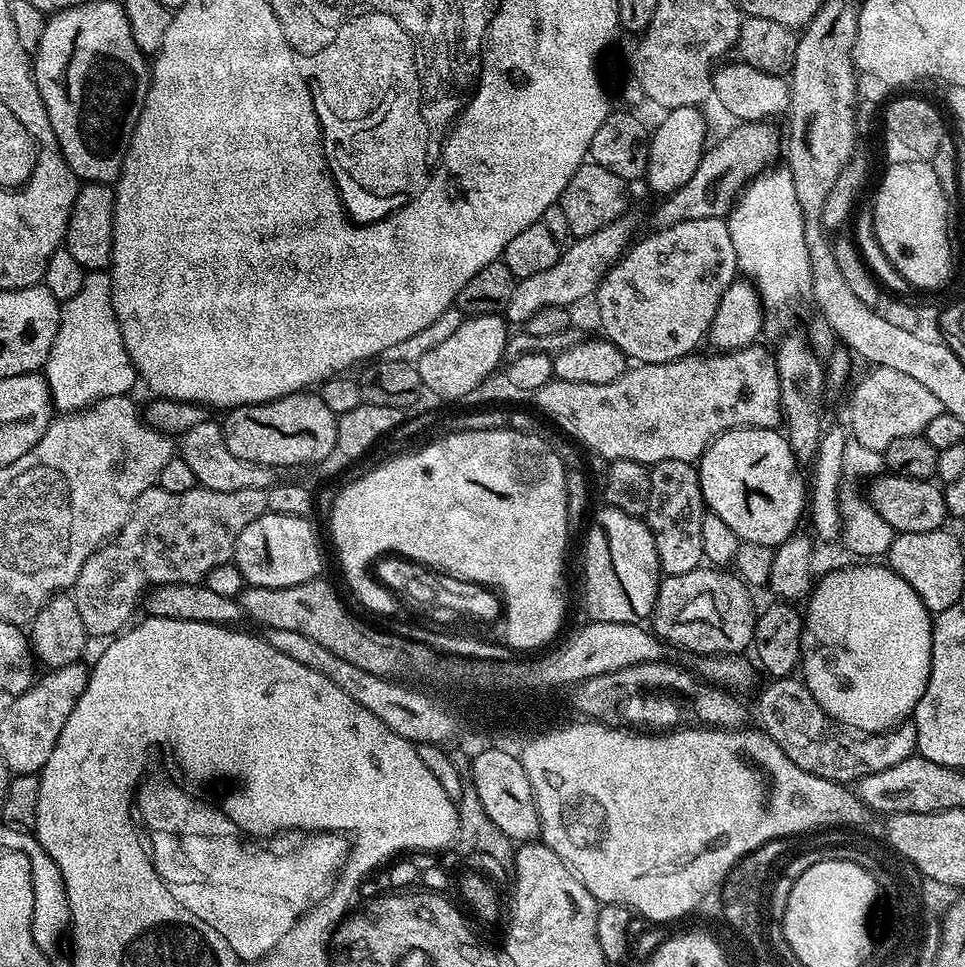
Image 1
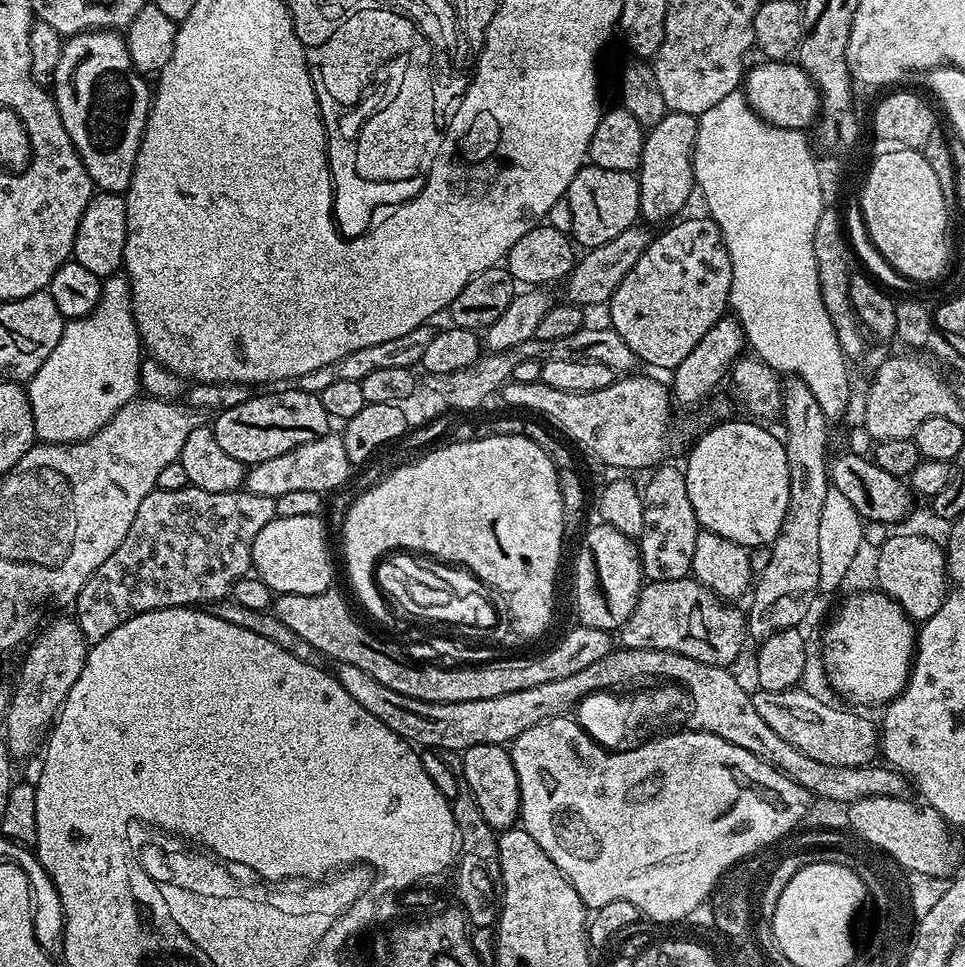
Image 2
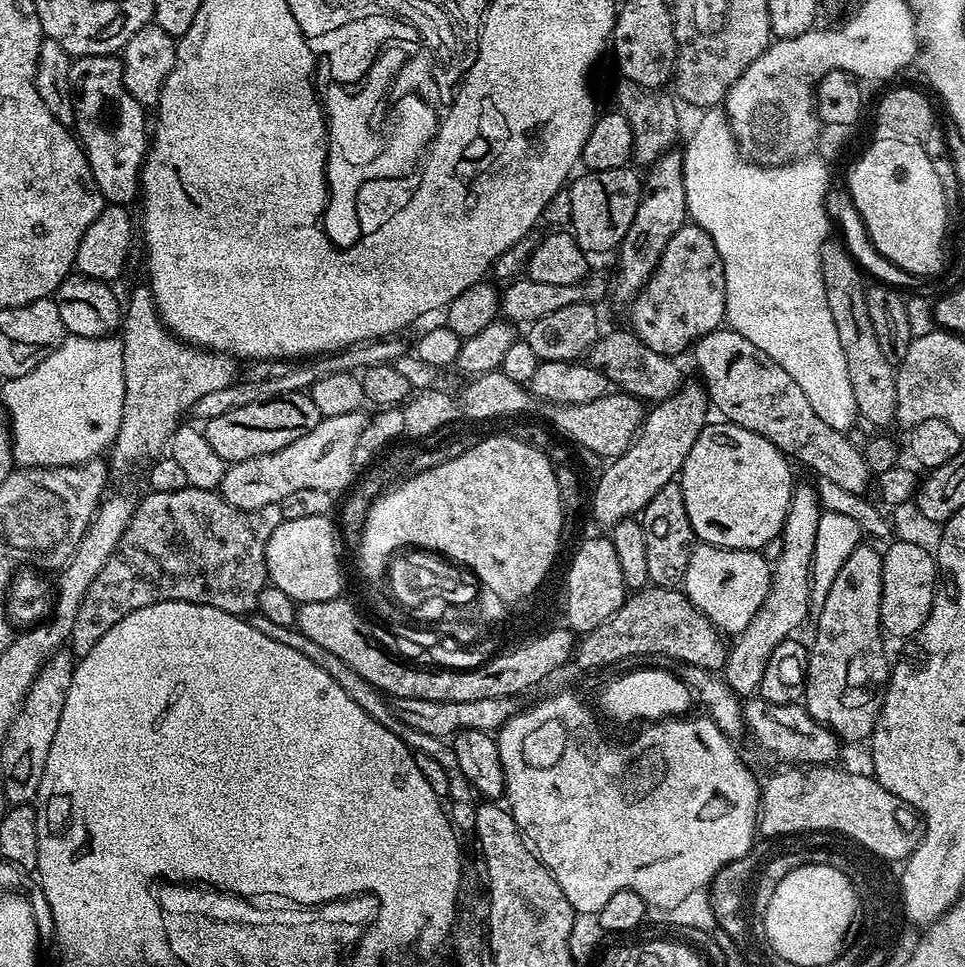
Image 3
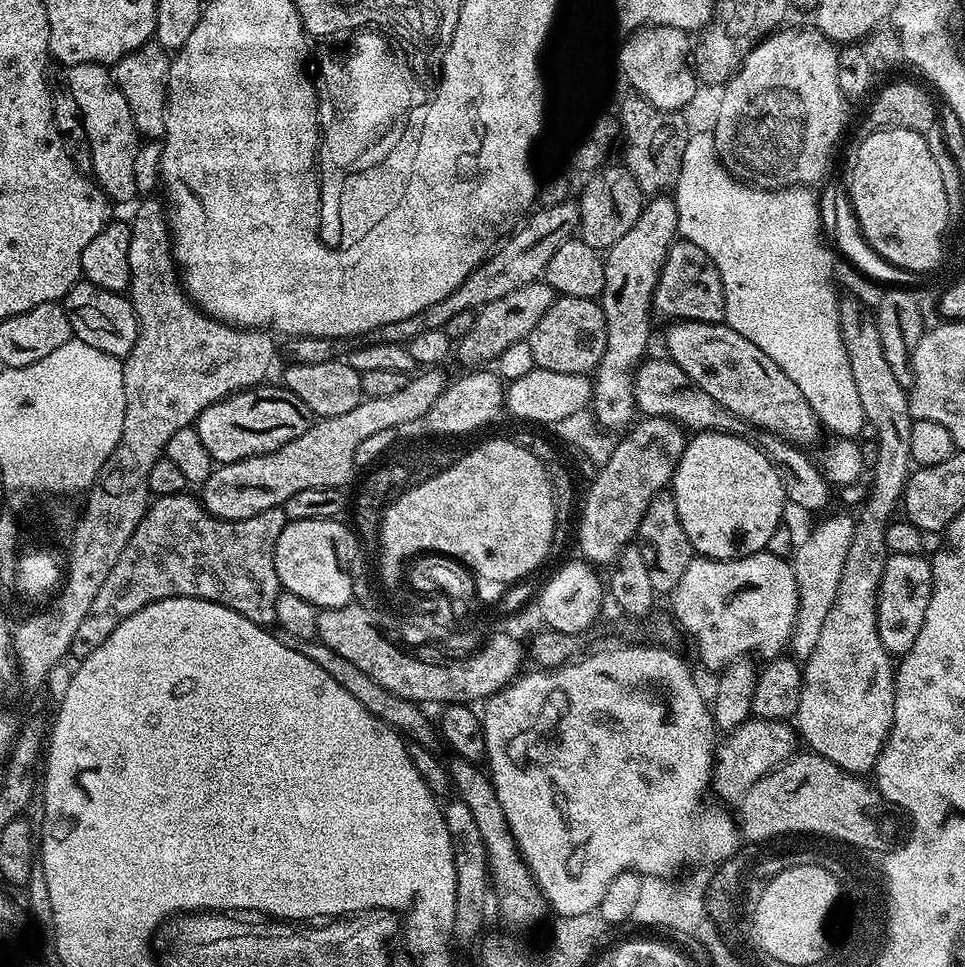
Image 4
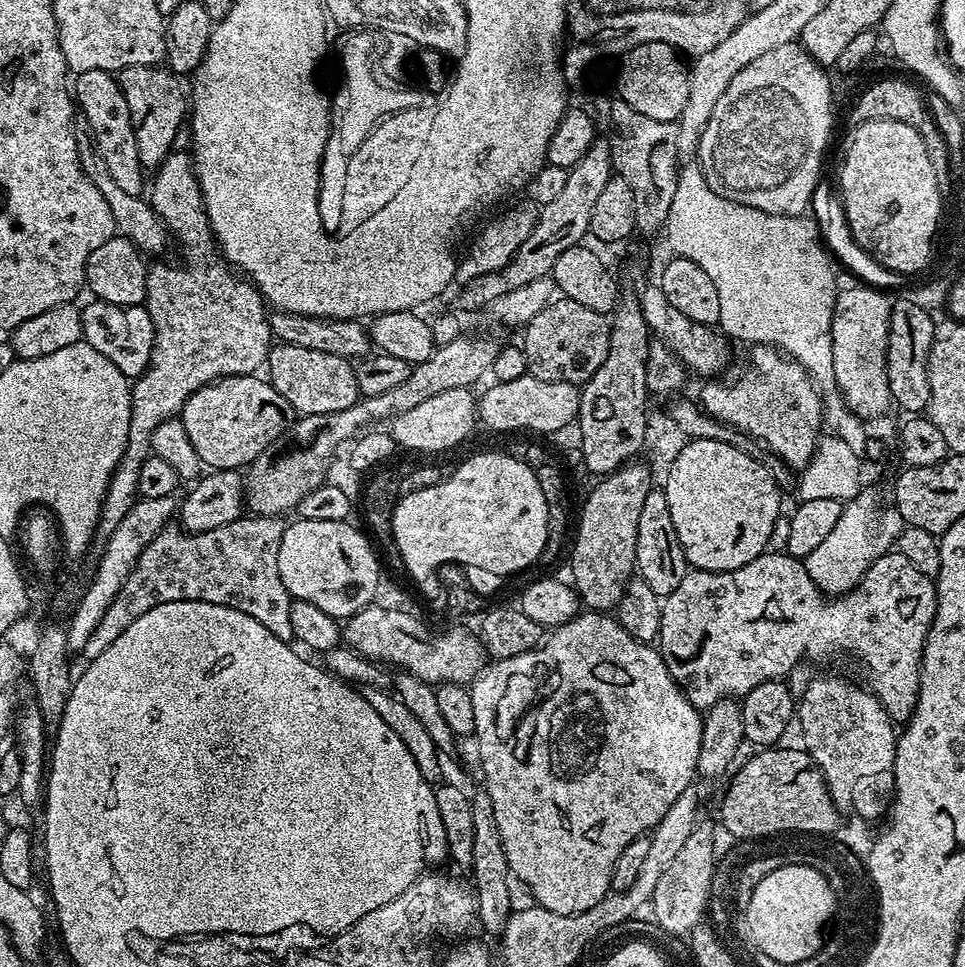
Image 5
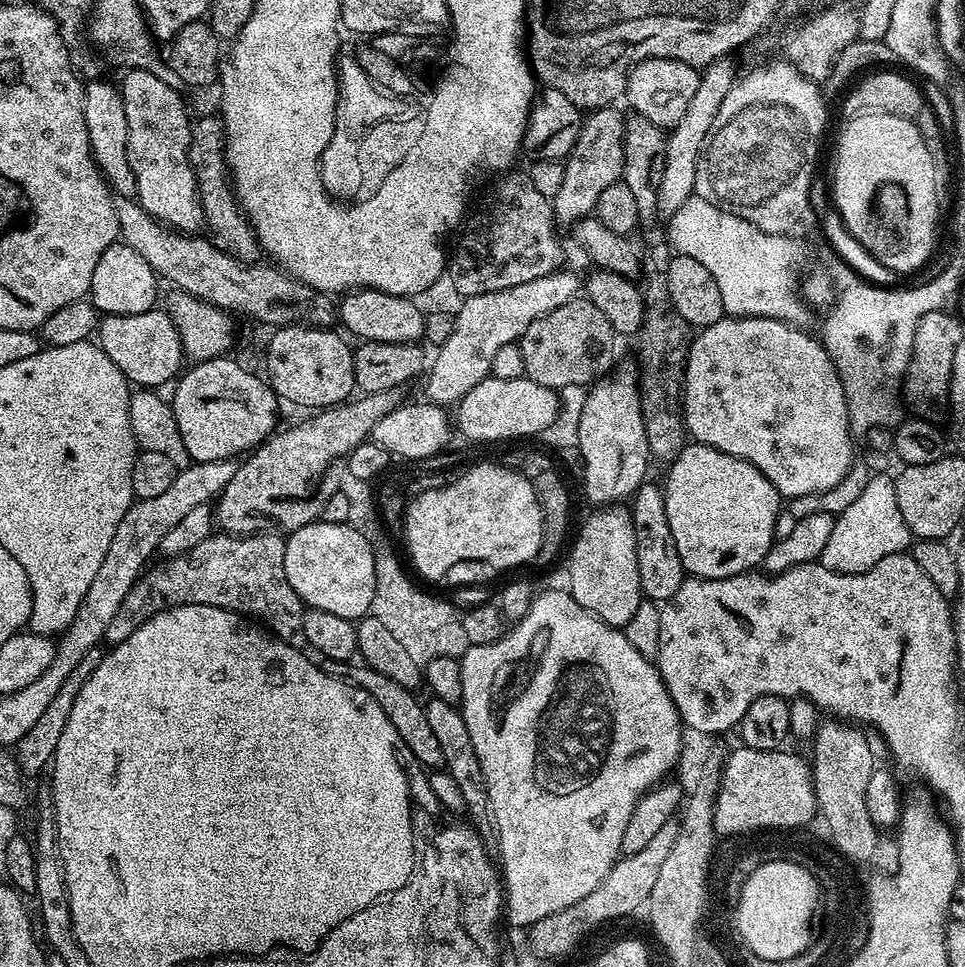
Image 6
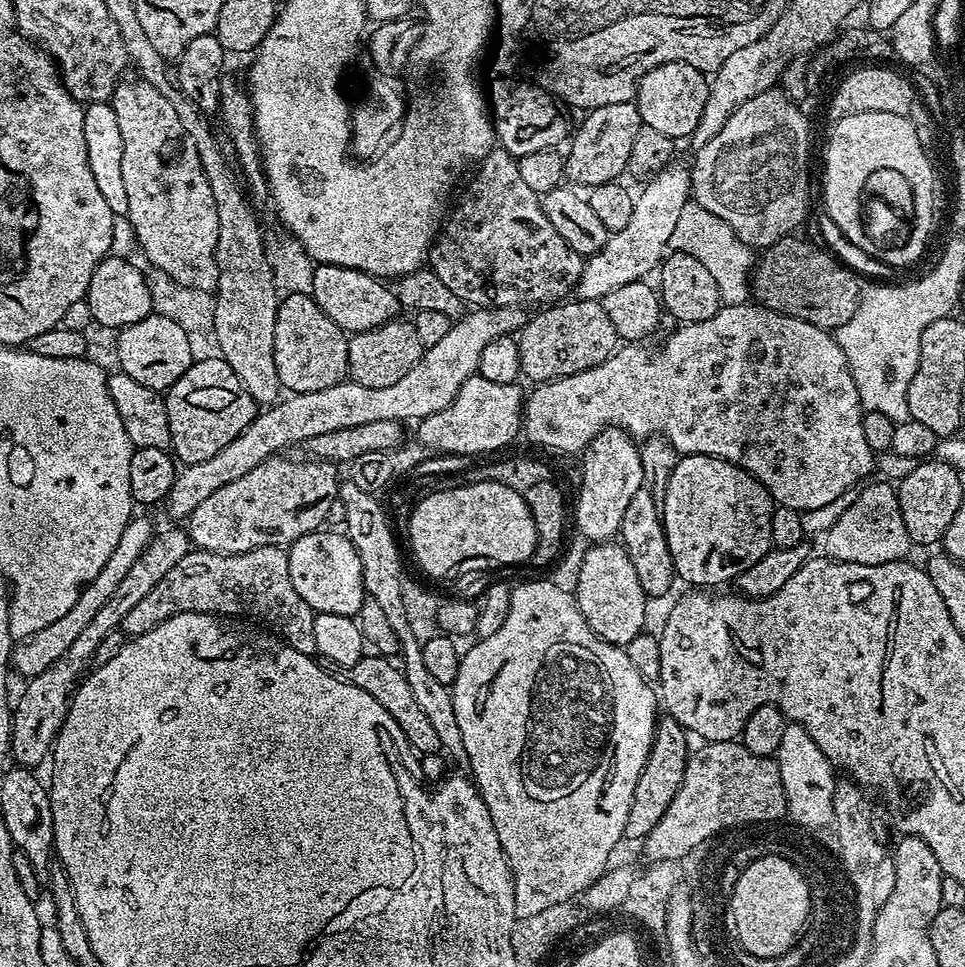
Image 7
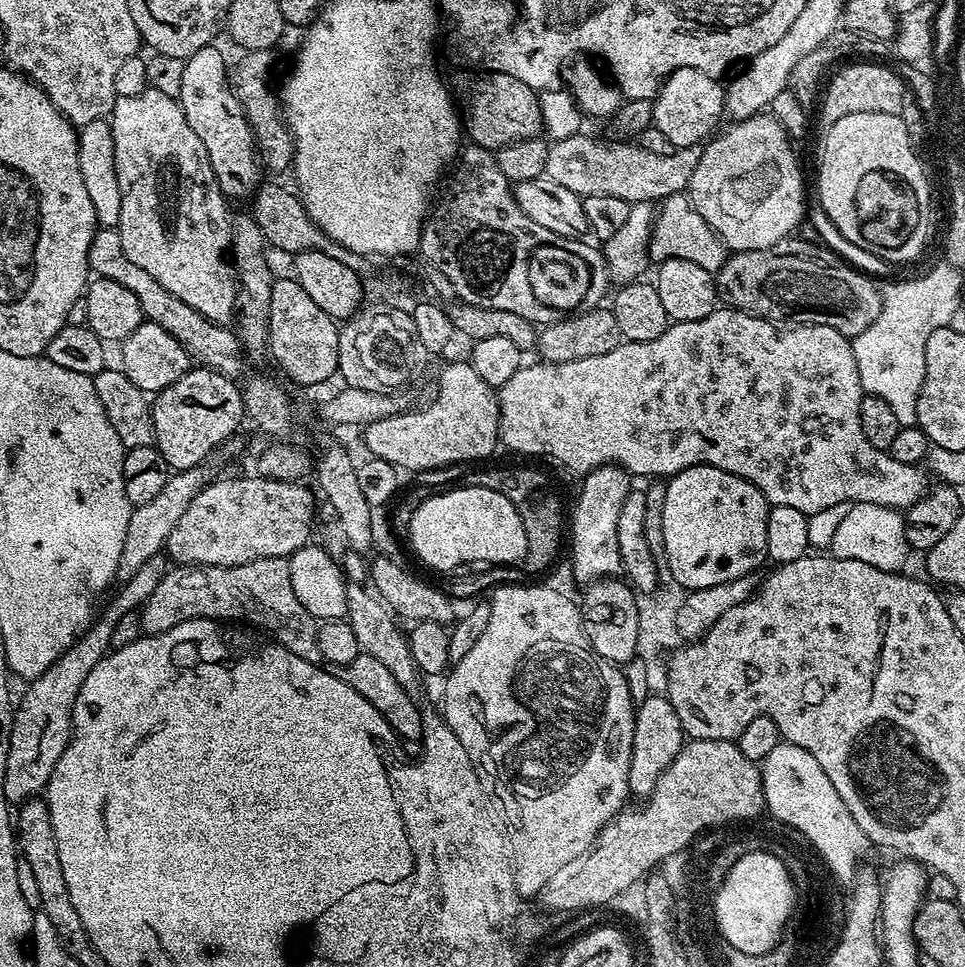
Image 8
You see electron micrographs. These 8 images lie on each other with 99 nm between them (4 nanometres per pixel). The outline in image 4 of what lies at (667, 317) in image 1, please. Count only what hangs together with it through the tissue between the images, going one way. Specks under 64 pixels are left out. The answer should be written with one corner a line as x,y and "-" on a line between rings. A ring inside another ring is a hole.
683,238
673,243
660,271
654,308
669,316
669,321
697,320
702,323
721,323
724,320
724,291
712,260
698,246

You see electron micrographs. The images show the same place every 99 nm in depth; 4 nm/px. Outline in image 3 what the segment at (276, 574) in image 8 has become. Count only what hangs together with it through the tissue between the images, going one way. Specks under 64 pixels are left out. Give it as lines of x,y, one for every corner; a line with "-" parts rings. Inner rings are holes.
189,487
173,492
149,491
147,495
141,504
139,501
135,505
110,562
106,562
98,578
90,582
90,590
86,590
82,606
78,606
78,618
74,618
70,641
71,651
77,657
90,654
90,650
98,646
98,638
105,636
106,630
118,626
126,614
134,614
134,610
142,610
142,606
154,606
158,602
194,602
244,618
257,607
259,594
269,583
264,555
270,534
274,534
284,520
280,505
267,504
247,512
230,506
219,491
207,492

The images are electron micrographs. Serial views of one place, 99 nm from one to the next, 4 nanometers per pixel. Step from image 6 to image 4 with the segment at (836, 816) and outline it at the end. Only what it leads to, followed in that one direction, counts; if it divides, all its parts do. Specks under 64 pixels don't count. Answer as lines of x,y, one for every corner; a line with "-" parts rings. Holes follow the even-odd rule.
848,296
839,301
840,305
840,333
842,334
842,342
846,346
846,358
850,358
850,374
854,374
854,382
858,385
858,398
862,402
862,410
864,411
864,419
873,428
874,439
876,445
880,448
878,450
878,462
870,470
872,476
872,488
867,489
864,497
864,503
859,509
860,516
855,517
856,525
854,526
854,538
850,542
850,551
846,553
846,566
842,566
842,582
838,584
838,594
834,598
834,606
830,610
829,616
826,618
826,623
822,626
822,635
818,637
818,646
814,649
814,654
802,664
802,671
804,673
804,681
802,682
802,698
798,702
798,710
794,717
795,727
798,729
799,735
802,737
809,749
815,752
817,756
826,758
830,762
834,762
834,766
838,766
843,772
850,772
853,774
868,774
875,769
876,759
880,757
880,752
884,749
884,743
888,741
888,735
892,729
894,722
894,698
896,697
896,673
894,671
893,657
888,653
886,648
882,646
880,635
878,634
878,602
880,601
880,583
882,582
882,574
886,570
886,562
889,558
888,547
886,546
886,530
888,529
890,521
893,519
894,513
892,511
899,509
902,504
902,497
904,495
904,485
907,484
910,473
913,471
914,465
912,462
912,455
910,454
910,426
912,425
912,415
910,414
910,406
908,405
908,393
900,385
898,380
894,378
893,372
890,371
889,364
886,363
886,354
882,354
882,338
878,338
878,330
876,329
875,319
868,318
864,320
864,308
855,300
854,297

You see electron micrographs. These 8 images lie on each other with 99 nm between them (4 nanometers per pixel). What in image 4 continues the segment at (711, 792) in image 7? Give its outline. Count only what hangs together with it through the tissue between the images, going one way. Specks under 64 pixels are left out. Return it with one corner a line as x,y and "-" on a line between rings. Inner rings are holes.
811,750
801,751
785,760
773,772
766,773
739,801
738,827
743,839
749,836
769,836
771,832
780,832
780,828
803,828
806,833
817,836
828,835
834,839
851,840
851,842
860,840
860,844
873,844
876,841
874,818
871,813
874,792
869,781
867,784
864,780
867,779
843,772
841,768
834,766
834,762
817,756

